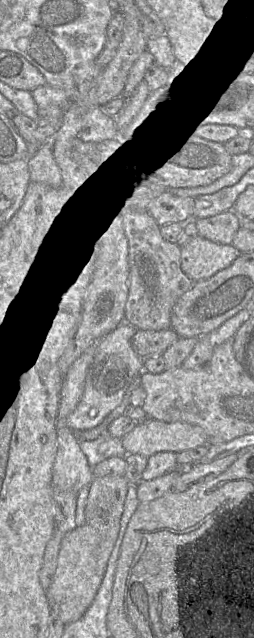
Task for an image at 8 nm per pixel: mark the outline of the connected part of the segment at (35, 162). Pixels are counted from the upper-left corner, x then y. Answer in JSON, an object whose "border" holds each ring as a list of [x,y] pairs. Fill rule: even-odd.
{"border":[[[53,139],[46,141],[29,160],[31,182],[39,182],[60,187],[63,178],[53,155]]]}

